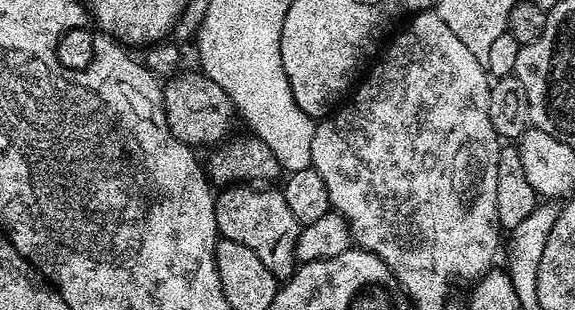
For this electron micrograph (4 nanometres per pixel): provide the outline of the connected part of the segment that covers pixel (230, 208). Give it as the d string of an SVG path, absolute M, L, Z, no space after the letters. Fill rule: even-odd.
M249 184L225 186L216 193L213 205L218 233L224 239L247 246L258 256L259 262L263 262L263 266L271 270L271 274L278 282L284 282L298 267L295 246L303 226L287 207L284 191L280 187L273 187L277 186Z

